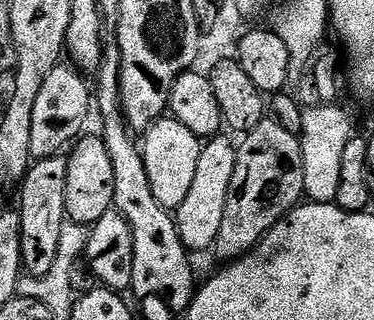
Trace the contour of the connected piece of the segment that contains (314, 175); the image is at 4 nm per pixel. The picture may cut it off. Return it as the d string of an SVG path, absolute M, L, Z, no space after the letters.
M303 107L301 117L301 161L303 162L303 193L312 203L335 203L341 182L341 153L356 134L355 123L343 107Z

